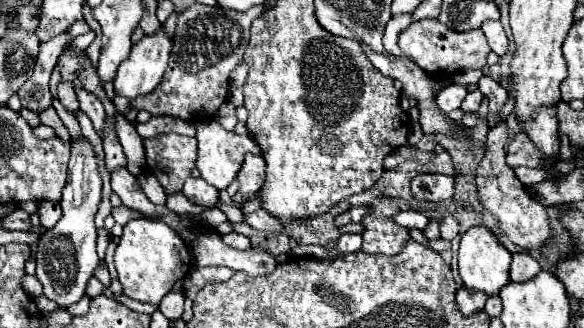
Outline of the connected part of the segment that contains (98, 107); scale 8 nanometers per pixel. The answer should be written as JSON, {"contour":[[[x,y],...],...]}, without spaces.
{"contour":[[[78,80],[74,82],[74,90],[76,90],[76,94],[78,94],[80,110],[88,114],[88,118],[90,118],[92,124],[94,124],[94,130],[96,130],[98,134],[102,134],[102,126],[104,126],[104,118],[106,118],[106,112],[104,112],[104,108],[102,108],[102,102],[100,102],[92,92],[84,90]]]}

